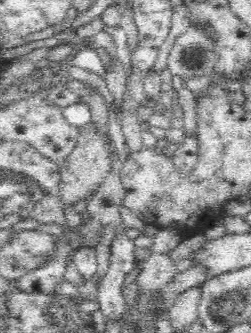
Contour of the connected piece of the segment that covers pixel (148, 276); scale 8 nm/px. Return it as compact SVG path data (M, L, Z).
M150 254L140 262L141 271L135 282L150 294L154 289L167 285L180 267L169 254Z

